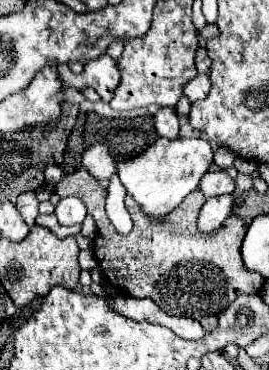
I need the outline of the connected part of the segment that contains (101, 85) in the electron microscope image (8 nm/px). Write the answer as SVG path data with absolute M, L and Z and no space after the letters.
M107 53L93 61L87 61L83 73L79 73L79 75L71 73L67 65L59 65L59 75L65 85L71 85L75 89L93 87L103 101L111 101L111 95L121 79L117 63Z

